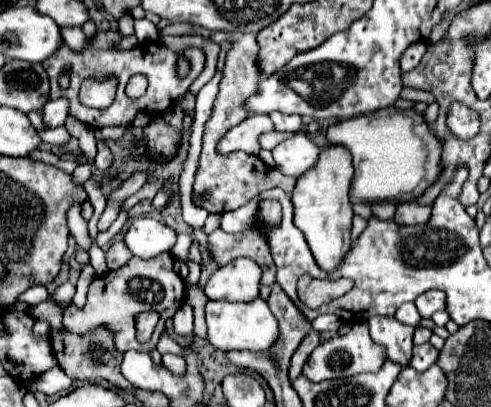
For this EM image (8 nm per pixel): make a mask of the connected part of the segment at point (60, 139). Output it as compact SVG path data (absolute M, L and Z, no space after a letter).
M59 126L51 130L38 131L38 134L44 143L57 146L65 145L70 139L70 134L67 132L65 126Z

